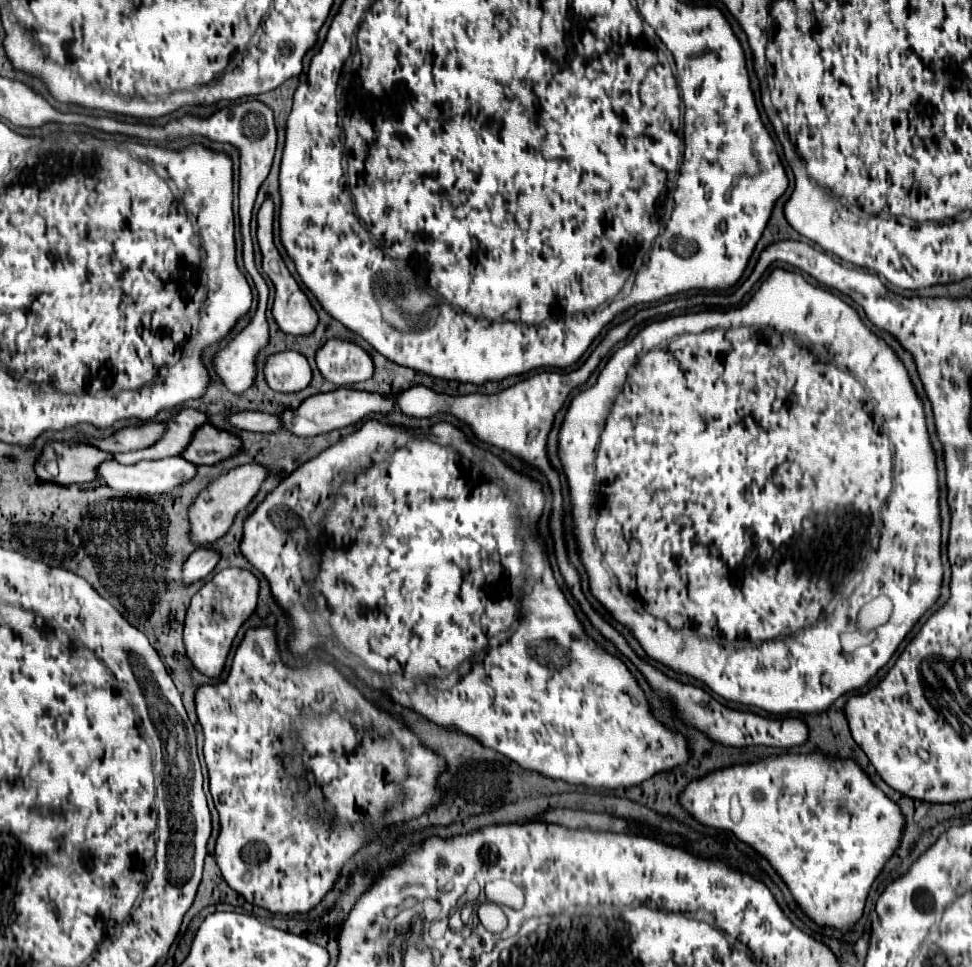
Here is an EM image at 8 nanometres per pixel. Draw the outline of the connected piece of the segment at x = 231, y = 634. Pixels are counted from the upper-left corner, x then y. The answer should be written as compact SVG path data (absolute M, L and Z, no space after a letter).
M223 569L209 583L205 583L201 591L191 599L183 627L183 643L191 665L199 673L203 673L209 679L221 675L237 631L241 629L245 619L255 611L257 593L259 581L251 571Z

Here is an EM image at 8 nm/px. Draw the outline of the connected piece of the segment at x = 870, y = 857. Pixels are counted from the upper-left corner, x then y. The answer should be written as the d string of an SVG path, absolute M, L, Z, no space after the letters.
M779 755L779 757L769 757L769 759L763 759L763 761L757 761L757 763L751 763L751 765L737 765L737 767L729 767L729 769L721 769L721 771L715 771L715 773L709 773L705 775L703 779L699 781L693 781L685 793L679 797L681 805L697 819L701 821L703 825L709 825L709 827L717 827L717 829L731 829L735 833L737 839L745 841L747 845L751 845L755 851L759 851L763 857L769 859L769 863L775 867L775 871L783 877L783 881L787 883L787 887L791 889L795 901L803 907L803 911L813 919L817 921L819 925L831 925L831 927L837 927L837 929L843 929L843 927L851 927L857 923L857 919L861 917L863 913L863 907L865 907L865 899L867 899L867 893L869 893L869 887L871 883L875 881L875 877L879 875L879 871L883 869L885 861L893 855L893 851L897 849L899 845L899 839L901 839L901 833L903 833L903 825L905 825L905 819L899 811L899 807L887 799L871 781L869 777L859 769L857 763L853 761L837 761L837 759L825 759L821 755Z

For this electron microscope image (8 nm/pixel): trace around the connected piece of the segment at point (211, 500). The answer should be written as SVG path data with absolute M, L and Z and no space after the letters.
M239 465L231 471L227 471L225 475L219 475L213 483L207 485L207 489L199 491L195 503L187 511L189 541L195 547L209 549L217 539L221 539L229 531L235 515L243 507L247 507L251 503L251 499L257 495L265 475L267 475L267 469L261 467L261 465Z

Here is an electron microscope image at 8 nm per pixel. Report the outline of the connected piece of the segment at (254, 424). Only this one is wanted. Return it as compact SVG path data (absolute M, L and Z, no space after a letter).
M239 411L229 415L229 423L241 431L257 431L257 433L275 433L281 431L277 415L259 413L259 411Z

